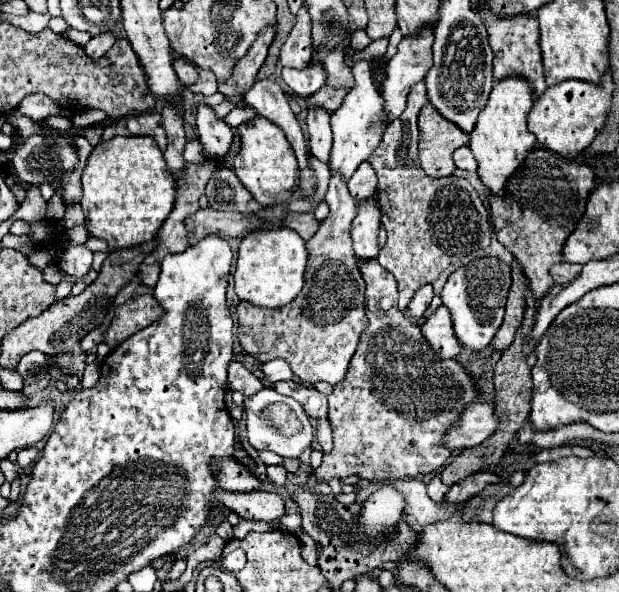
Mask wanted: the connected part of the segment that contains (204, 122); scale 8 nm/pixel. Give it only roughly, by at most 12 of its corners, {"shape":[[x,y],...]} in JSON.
{"shape":[[209,106],[197,108],[197,134],[207,158],[221,160],[233,130]]}

